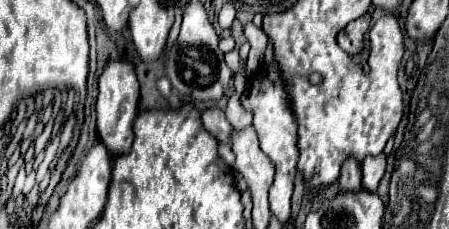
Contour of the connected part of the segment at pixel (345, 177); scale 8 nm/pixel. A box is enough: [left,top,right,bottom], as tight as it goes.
[338,156,362,190]

